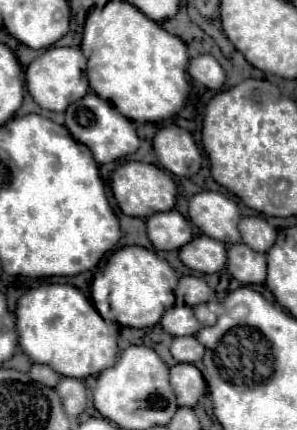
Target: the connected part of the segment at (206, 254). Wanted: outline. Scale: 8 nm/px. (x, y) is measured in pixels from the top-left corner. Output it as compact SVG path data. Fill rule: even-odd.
M200 235L180 249L180 259L194 271L218 273L226 265L226 249L220 241Z

